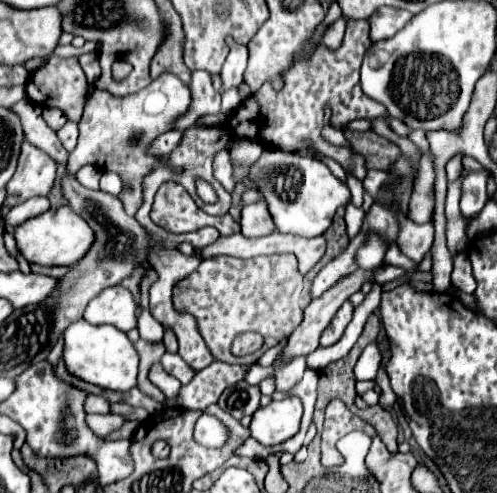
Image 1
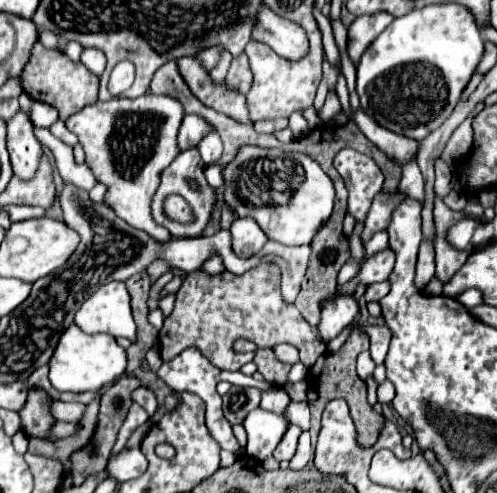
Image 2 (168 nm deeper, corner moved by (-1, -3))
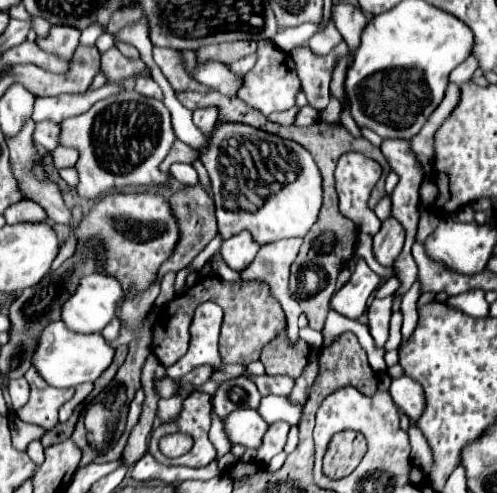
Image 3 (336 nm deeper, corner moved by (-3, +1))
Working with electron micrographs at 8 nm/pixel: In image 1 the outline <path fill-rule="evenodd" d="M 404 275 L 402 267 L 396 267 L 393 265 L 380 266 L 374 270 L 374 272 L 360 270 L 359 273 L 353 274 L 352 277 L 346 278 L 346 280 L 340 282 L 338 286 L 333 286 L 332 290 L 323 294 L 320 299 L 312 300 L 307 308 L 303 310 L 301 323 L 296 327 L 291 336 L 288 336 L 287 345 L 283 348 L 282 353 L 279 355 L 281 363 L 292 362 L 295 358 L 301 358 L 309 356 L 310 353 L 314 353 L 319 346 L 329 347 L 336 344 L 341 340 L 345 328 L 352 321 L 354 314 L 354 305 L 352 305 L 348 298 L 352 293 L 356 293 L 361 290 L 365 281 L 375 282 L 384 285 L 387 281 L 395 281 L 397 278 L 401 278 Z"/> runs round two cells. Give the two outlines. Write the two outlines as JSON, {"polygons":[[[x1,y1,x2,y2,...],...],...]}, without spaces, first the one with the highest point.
{"polygons":[[[382,265,376,268,374,272,361,269,359,273,353,274,350,278,346,278,346,280,340,282,338,286,333,286,332,290,323,294,320,299,312,300,309,305,307,305,307,308,303,310,301,323,293,331,292,335,288,336,289,342,287,342,286,347,283,348,282,353,279,355,281,363,292,362,295,358,306,357,309,356,310,353,314,353,320,346,320,337,323,334,323,330,331,323,331,319,333,319,339,307,348,300,352,293,360,291,365,281,370,283,377,281,382,286,384,283,387,283,387,281,395,281,397,278,403,277,403,275,404,270,402,270,402,267,393,265]],[[348,300,339,307,337,313,328,327,323,330,323,334,320,337,320,346,329,347,336,344,341,340,345,328,352,321,354,314,354,305,352,305]]]}

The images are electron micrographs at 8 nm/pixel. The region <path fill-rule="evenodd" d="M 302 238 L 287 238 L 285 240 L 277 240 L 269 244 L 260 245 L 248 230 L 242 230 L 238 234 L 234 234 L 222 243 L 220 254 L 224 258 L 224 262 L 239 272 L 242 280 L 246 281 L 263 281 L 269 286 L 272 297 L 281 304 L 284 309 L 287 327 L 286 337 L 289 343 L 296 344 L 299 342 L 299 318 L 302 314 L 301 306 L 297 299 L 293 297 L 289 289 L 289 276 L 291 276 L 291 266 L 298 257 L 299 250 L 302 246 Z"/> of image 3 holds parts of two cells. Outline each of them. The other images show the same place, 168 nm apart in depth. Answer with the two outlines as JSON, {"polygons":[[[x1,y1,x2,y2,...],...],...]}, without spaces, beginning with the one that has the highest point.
{"polygons":[[[242,230,227,238,221,246,220,254,222,254,224,262,236,272,247,268,254,261,258,249,261,248,248,230]],[[287,238,285,240,277,240,269,244,261,245,258,249,254,261,248,265,247,268,239,272,242,280,246,281,263,281,265,285,269,286,272,297,281,304,284,309,287,327,286,337,289,343,296,344,299,342,299,318,302,314,301,306,297,299,293,297,289,289,289,276,291,276,291,266,298,257,299,250,302,246,302,238]]]}

